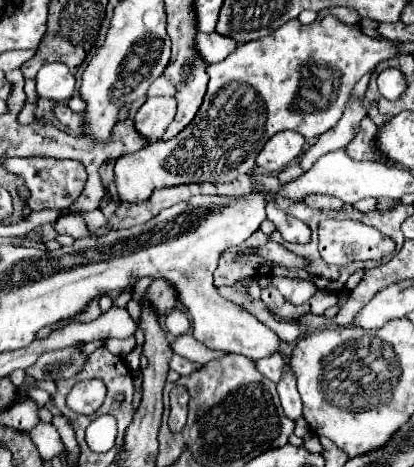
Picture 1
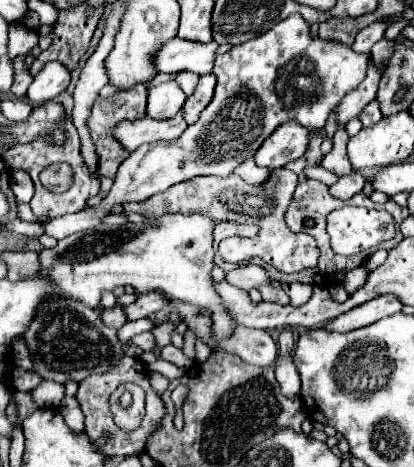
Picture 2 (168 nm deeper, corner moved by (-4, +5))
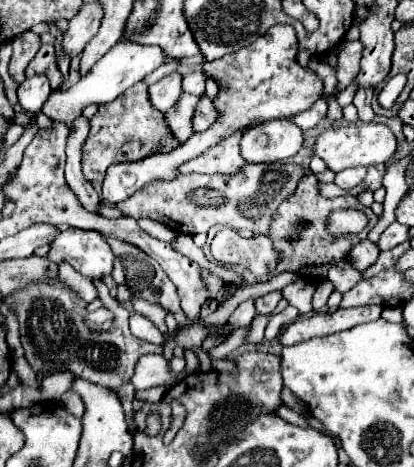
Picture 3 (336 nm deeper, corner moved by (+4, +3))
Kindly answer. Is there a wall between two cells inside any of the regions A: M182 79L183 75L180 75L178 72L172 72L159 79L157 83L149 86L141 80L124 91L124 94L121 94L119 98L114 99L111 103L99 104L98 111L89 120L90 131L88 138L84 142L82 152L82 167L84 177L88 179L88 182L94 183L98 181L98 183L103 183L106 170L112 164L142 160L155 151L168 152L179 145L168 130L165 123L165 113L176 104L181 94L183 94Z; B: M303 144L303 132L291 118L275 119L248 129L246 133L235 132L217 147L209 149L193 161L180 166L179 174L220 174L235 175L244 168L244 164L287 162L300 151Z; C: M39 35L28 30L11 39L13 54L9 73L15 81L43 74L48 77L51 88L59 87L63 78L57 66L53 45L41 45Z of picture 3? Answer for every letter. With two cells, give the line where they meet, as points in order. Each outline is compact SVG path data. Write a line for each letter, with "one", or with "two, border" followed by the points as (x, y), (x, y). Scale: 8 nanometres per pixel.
A: two, border (148, 86), (149, 102), (164, 114)
B: two, border (242, 133), (238, 147), (240, 155), (246, 163)
C: two, border (41, 45), (25, 67), (25, 77)

